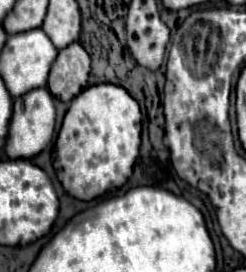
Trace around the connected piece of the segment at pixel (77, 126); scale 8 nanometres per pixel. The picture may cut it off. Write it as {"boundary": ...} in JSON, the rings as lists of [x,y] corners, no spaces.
{"boundary":[[[92,85],[74,97],[58,133],[54,155],[54,169],[66,193],[82,201],[92,201],[120,189],[132,175],[138,157],[140,123],[140,105],[120,85]]]}

